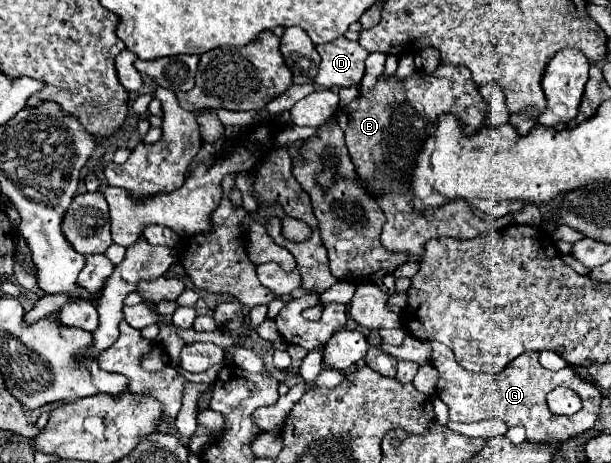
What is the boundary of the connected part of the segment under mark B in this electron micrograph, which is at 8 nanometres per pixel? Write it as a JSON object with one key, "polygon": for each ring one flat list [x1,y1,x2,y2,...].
{"polygon":[[439,65,433,75,415,71,409,79,403,81,397,81,395,75,385,81,381,75,373,91,359,91,359,97,341,109,337,119,343,127,345,143,359,177,365,179,369,191,375,195,387,217,381,233,383,247,391,249,391,253,407,253,409,261,419,261,423,245,429,239,473,239,481,233,493,231,495,225,491,221,479,219,471,205,465,203,465,199,455,199,443,207,433,207,427,211,415,211,411,205,413,191,409,169,413,169,415,157,423,143,435,133,439,115,455,115,461,123,463,135,473,135,485,123,487,101,479,95,469,69,461,65]]}

